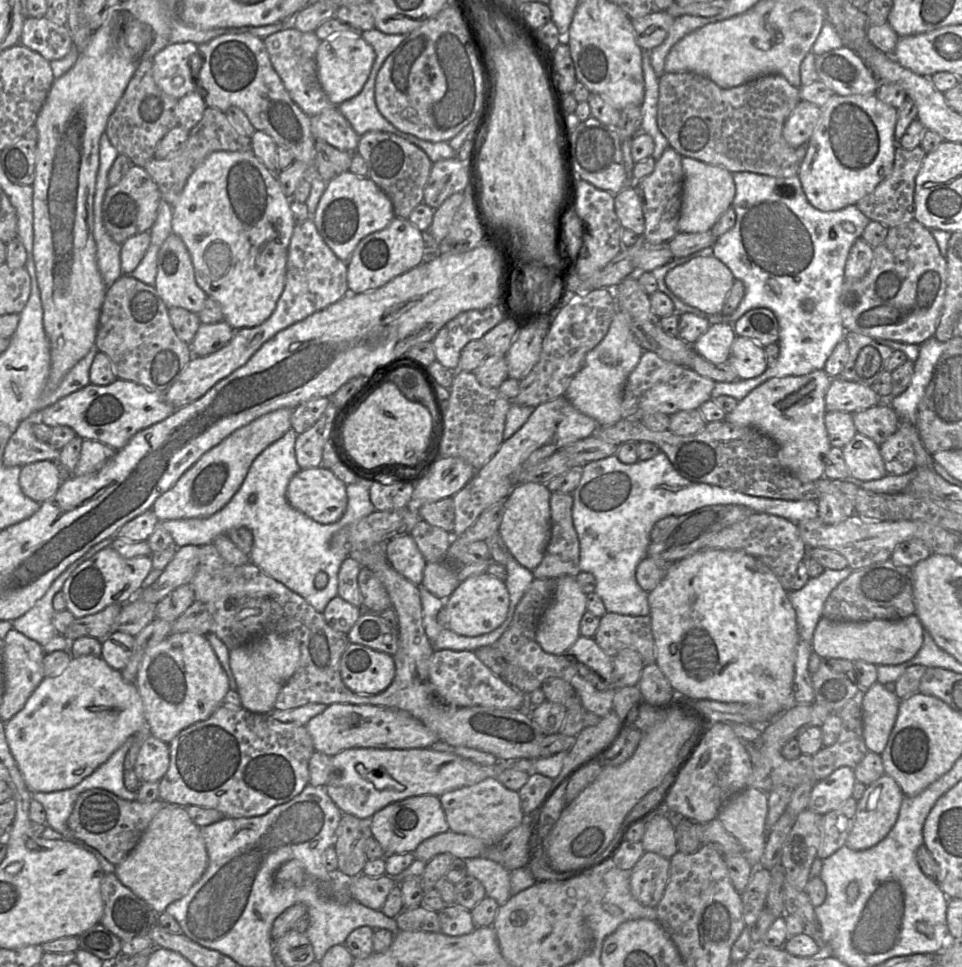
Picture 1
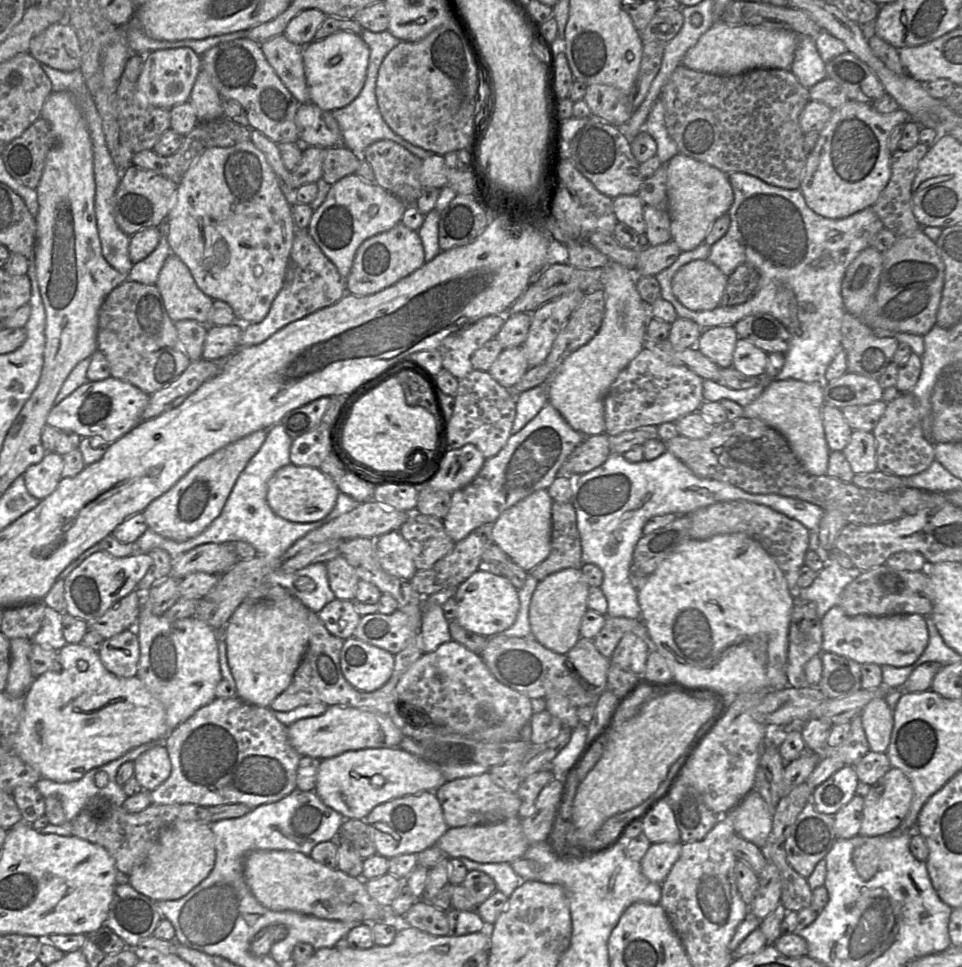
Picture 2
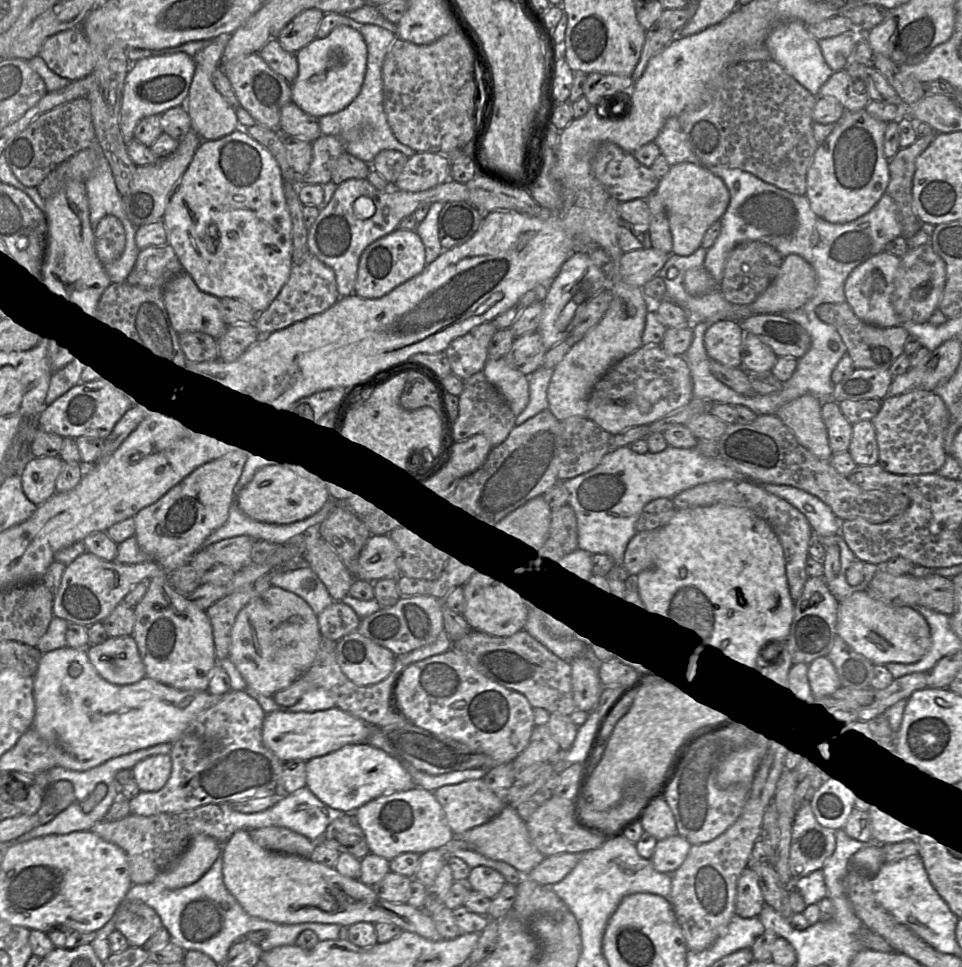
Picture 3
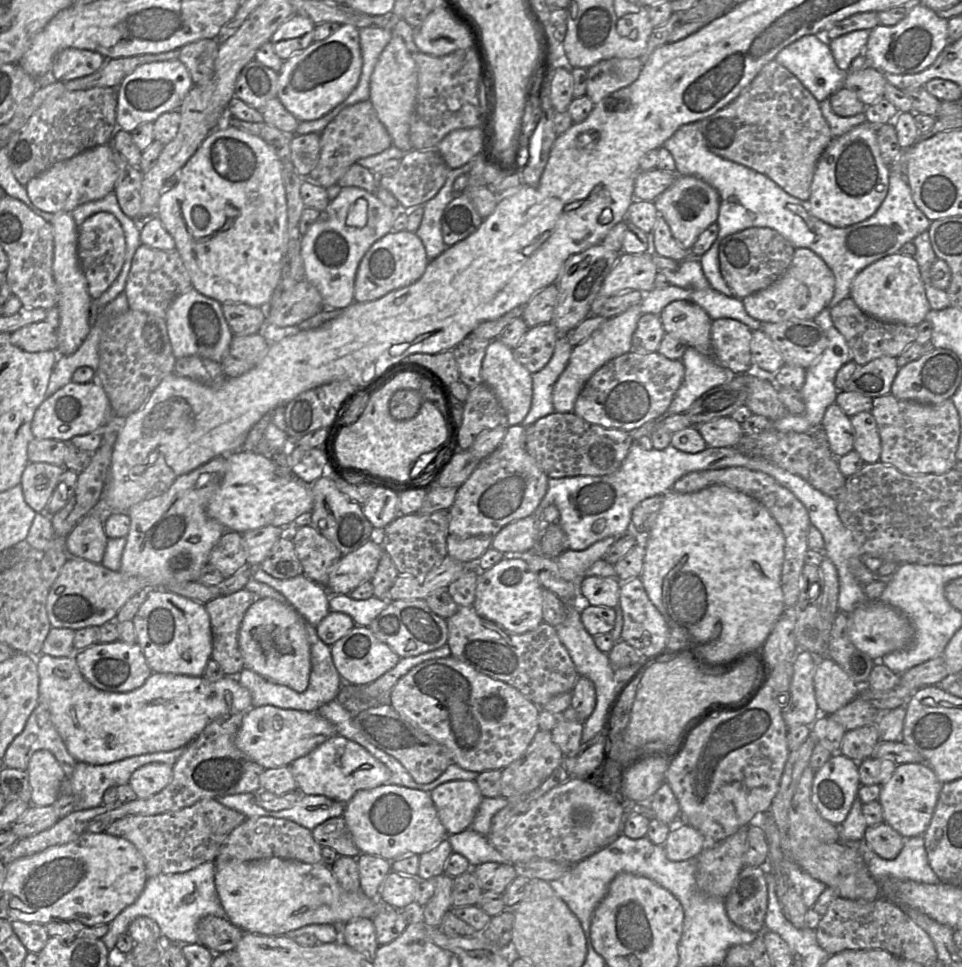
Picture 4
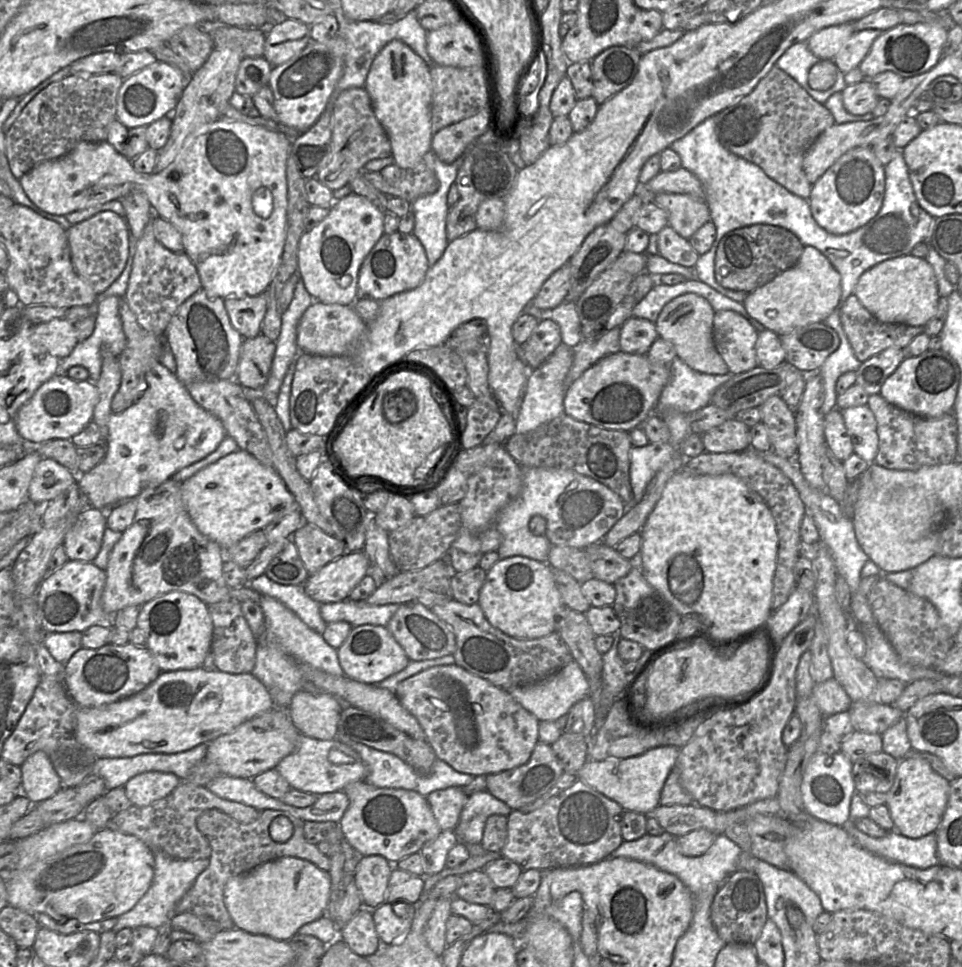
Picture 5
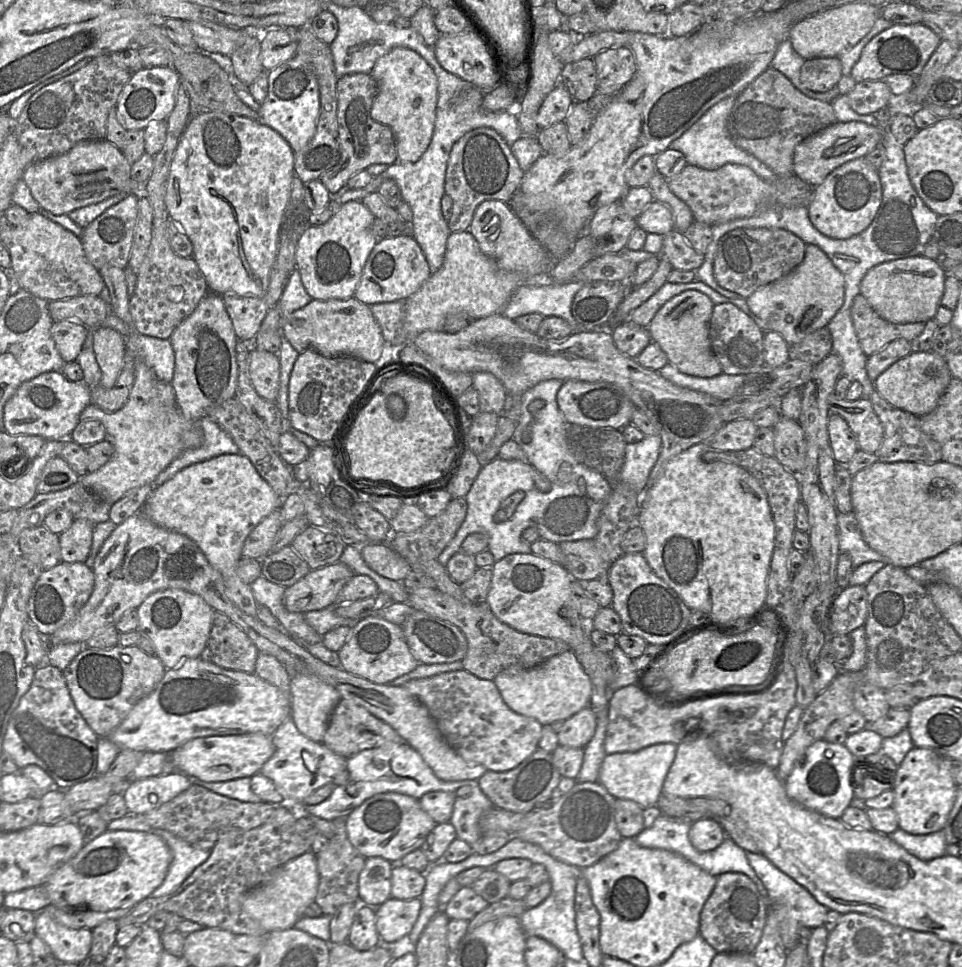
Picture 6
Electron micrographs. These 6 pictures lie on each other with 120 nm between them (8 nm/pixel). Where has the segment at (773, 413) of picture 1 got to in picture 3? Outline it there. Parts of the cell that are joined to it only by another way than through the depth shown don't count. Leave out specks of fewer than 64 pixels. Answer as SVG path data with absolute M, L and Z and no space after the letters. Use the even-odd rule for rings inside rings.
M805 394L782 405L775 416L793 431L803 447L820 459L830 460L833 453L821 416L822 403L816 396Z

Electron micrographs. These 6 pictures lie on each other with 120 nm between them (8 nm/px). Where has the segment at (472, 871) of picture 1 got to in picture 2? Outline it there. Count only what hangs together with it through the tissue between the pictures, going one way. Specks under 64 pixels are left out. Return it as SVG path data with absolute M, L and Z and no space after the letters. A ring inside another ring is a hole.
M466 857L460 859L468 871L477 870L488 874L495 882L497 890L510 897L523 880L515 873L510 863L479 863Z

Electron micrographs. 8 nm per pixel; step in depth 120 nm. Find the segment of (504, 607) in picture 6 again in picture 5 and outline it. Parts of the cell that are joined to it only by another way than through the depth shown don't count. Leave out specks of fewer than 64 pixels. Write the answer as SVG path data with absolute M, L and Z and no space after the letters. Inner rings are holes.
M522 556L501 559L493 565L486 574L478 604L493 624L522 638L537 638L557 631L557 616L565 605L555 584L552 567Z

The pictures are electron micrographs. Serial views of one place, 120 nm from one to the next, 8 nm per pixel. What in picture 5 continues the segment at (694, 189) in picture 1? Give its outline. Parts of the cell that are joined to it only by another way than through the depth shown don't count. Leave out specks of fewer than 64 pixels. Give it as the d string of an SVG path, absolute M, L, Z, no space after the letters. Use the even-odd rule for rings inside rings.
M676 193L650 196L656 204L666 210L668 225L686 239L690 239L700 227L710 221L710 210L706 201Z

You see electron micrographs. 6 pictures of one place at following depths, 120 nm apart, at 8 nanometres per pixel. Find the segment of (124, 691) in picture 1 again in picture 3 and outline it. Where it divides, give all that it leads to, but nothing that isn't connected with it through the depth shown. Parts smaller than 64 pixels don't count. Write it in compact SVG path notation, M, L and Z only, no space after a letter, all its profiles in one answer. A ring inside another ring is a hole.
M64 647L47 653L44 653L40 659L38 670L34 676L34 699L35 699L35 717L32 724L33 729L48 742L53 749L53 756L56 764L73 771L84 772L95 767L98 767L105 762L118 758L127 754L134 753L139 750L147 749L163 743L172 744L175 742L187 726L203 711L216 704L222 696L213 695L208 690L179 690L173 687L162 684L149 677L144 677L140 681L130 685L115 685L104 680L95 670L90 662L86 649ZM73 662L78 662L82 665L82 672L77 677L72 677L69 674L69 667Z

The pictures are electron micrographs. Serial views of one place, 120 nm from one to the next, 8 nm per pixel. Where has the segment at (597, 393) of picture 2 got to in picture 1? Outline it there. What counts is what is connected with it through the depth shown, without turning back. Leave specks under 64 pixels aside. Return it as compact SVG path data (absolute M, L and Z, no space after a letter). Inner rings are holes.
M617 310L605 337L586 354L584 364L572 379L565 397L580 412L596 420L600 427L614 425L623 419L621 405L624 388L643 352L631 330L629 316Z

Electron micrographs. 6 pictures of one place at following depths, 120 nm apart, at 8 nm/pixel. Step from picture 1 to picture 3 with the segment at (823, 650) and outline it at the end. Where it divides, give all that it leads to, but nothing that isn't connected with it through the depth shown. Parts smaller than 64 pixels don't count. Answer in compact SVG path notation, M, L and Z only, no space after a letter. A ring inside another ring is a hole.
M866 591L852 594L839 605L837 635L873 665L913 664L931 646L930 628L925 618L908 606L895 606L871 597Z

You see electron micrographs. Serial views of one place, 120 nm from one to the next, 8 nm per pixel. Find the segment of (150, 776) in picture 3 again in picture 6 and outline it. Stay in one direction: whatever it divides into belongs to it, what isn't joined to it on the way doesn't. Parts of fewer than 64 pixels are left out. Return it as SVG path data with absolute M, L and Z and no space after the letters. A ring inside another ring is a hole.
M171 773L132 781L123 793L129 814L143 815L176 796L191 786L189 776Z

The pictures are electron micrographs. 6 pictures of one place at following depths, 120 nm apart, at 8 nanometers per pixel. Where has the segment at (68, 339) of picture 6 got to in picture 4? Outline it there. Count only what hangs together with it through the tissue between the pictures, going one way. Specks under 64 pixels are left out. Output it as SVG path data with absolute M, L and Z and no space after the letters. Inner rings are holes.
M45 320L19 328L10 334L10 340L28 352L56 351L58 347L57 330Z

